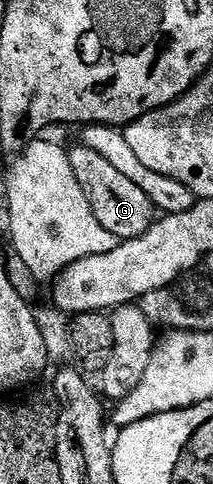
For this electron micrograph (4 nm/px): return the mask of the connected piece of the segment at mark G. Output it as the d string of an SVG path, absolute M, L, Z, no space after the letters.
M74 144L73 147L68 147L67 153L71 172L75 174L75 180L79 182L79 188L87 198L87 204L95 220L99 220L99 224L103 224L103 228L107 228L111 236L122 242L143 236L143 232L147 232L155 221L155 208L147 192L143 192L139 184L131 184L131 180L127 180L123 172L119 172L107 160L103 160L99 152L91 152L86 146Z

